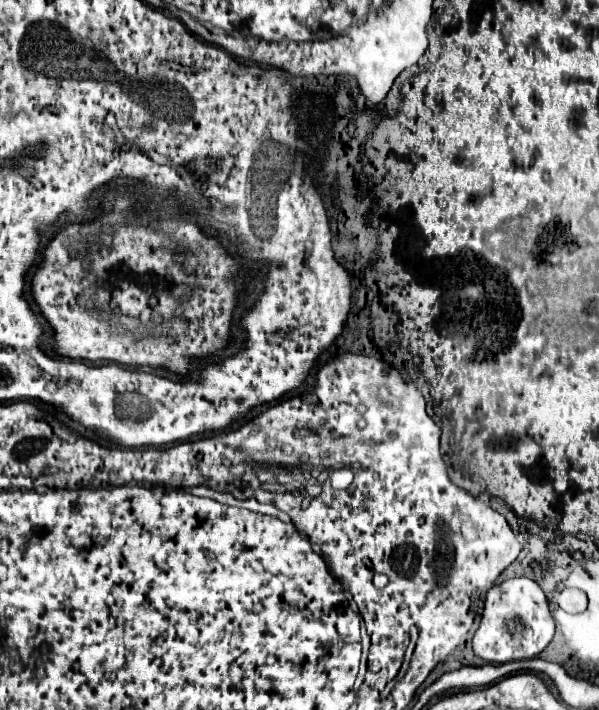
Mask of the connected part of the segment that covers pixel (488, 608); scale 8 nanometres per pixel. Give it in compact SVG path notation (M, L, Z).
M510 578L486 592L480 628L474 634L474 654L490 664L536 658L554 636L554 620L542 588L530 578Z

